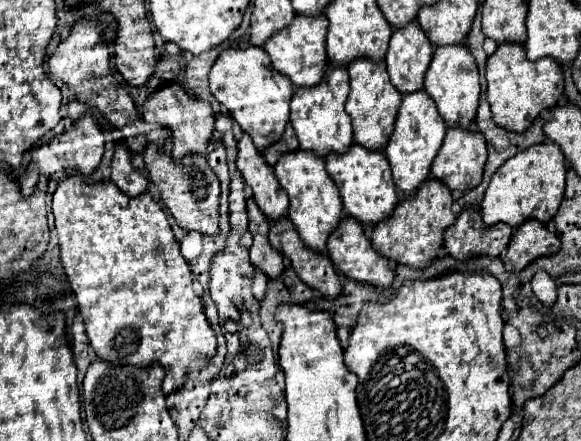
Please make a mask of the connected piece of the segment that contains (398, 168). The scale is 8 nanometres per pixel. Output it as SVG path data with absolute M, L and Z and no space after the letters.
M424 90L402 96L396 128L388 140L388 146L384 148L388 164L392 168L394 184L402 192L402 196L412 196L424 184L424 180L430 178L430 168L444 142L444 134L446 134L446 124L438 114L434 100L426 96Z

